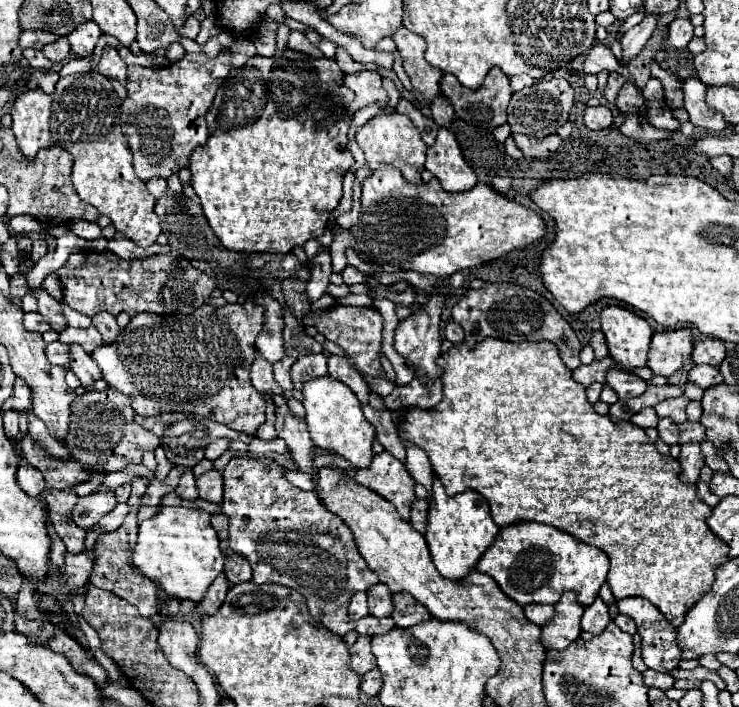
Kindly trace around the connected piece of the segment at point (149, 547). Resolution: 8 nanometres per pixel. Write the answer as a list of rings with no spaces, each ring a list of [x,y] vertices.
[[[169,506],[139,524],[133,564],[145,578],[159,584],[165,594],[177,600],[201,602],[207,588],[223,570],[223,560],[217,532],[211,526],[211,514],[205,510]]]

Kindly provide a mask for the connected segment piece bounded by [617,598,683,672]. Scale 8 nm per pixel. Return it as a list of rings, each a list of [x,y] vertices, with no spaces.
[[[643,598],[619,600],[617,608],[637,624],[637,632],[643,638],[641,654],[645,666],[657,672],[677,668],[683,650],[677,646],[677,630],[665,622],[663,614]]]

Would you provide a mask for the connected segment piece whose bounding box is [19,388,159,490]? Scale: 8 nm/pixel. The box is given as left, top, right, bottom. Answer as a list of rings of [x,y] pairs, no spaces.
[[[107,388],[103,392],[87,390],[83,396],[77,396],[71,404],[71,424],[69,434],[63,444],[69,450],[69,458],[57,458],[43,450],[43,446],[25,434],[19,442],[21,456],[35,468],[39,468],[45,476],[47,488],[63,490],[65,486],[75,486],[87,480],[93,480],[95,474],[106,473],[103,465],[109,456],[123,456],[131,464],[141,464],[143,452],[155,450],[159,446],[159,438],[147,430],[143,430],[135,420],[135,410],[125,394],[115,388]]]

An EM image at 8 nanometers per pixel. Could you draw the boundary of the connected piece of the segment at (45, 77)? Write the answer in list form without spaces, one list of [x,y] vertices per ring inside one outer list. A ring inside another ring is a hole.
[[[35,70],[27,83],[27,87],[31,90],[40,88],[45,93],[51,94],[54,92],[59,78],[60,76],[57,72]]]

